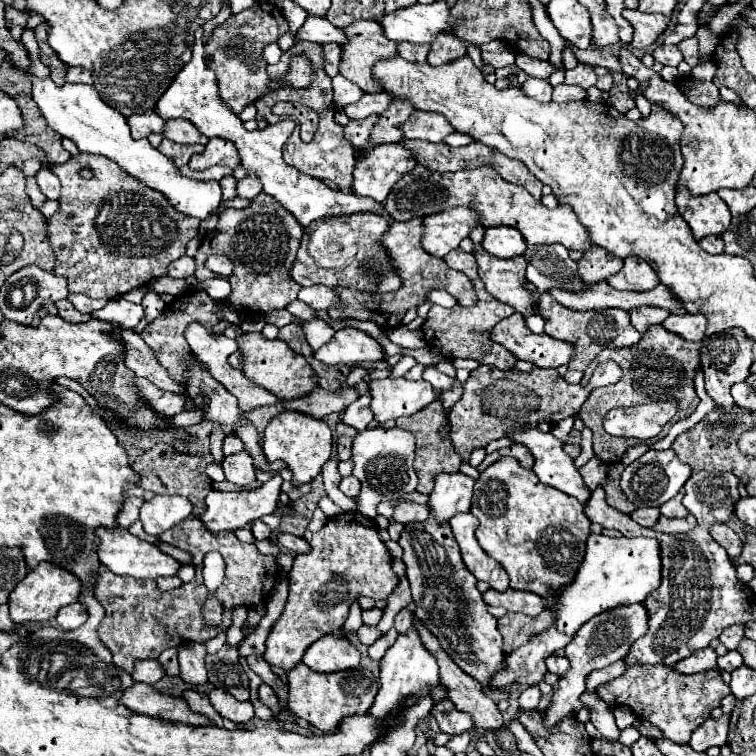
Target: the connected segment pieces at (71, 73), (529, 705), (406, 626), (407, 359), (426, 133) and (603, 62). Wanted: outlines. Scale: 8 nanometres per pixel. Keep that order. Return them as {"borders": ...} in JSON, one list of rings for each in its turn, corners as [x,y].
{"borders":[[[[69,68],[67,70],[67,76],[65,76],[67,82],[83,82],[83,84],[91,84],[91,72],[85,70],[85,68]]],[[[531,686],[531,688],[523,690],[521,696],[519,696],[519,704],[521,704],[521,708],[523,708],[525,712],[537,710],[539,702],[541,702],[541,690],[539,690],[537,686]]],[[[407,606],[407,608],[403,608],[397,616],[395,616],[395,630],[399,632],[399,634],[405,634],[405,632],[409,632],[411,630],[411,618],[413,618],[413,610]]],[[[405,354],[397,364],[395,364],[395,368],[391,370],[391,378],[399,378],[399,376],[405,376],[413,366],[415,366],[417,362],[415,362],[415,358],[413,356],[409,356],[409,354]]],[[[415,110],[411,118],[401,126],[405,138],[419,138],[427,142],[443,142],[453,134],[453,126],[443,114],[437,112],[421,112]]],[[[569,46],[575,54],[575,58],[579,62],[585,62],[585,64],[593,64],[593,66],[603,66],[611,72],[621,72],[621,66],[619,66],[619,58],[611,56],[605,48],[599,48],[599,46],[589,46],[587,50],[577,50],[573,46]]]]}

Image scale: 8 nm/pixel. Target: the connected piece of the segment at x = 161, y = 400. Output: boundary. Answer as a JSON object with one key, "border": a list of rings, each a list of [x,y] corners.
{"border":[[[135,378],[135,384],[141,390],[139,394],[153,406],[153,410],[157,410],[165,416],[175,416],[175,414],[183,412],[187,402],[191,402],[189,394],[185,394],[185,392],[177,394],[177,392],[161,390],[151,380],[145,380],[145,378]]]}

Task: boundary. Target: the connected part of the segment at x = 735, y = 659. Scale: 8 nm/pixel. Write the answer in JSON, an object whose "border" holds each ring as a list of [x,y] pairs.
{"border":[[[731,650],[731,652],[727,652],[725,656],[717,658],[717,666],[719,666],[721,670],[731,672],[731,670],[735,670],[735,668],[743,666],[743,656],[741,656],[737,650]]]}

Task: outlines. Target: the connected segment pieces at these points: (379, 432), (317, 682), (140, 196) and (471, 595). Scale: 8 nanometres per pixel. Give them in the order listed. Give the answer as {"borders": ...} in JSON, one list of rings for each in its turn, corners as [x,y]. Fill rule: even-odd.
{"borders":[[[[367,428],[357,434],[353,440],[353,476],[361,480],[361,492],[359,492],[359,504],[357,510],[365,514],[367,518],[377,516],[377,502],[393,500],[395,496],[405,496],[415,492],[417,488],[417,474],[413,468],[415,458],[415,438],[411,432],[401,428]]],[[[299,662],[293,670],[289,670],[287,682],[289,682],[289,708],[299,718],[307,720],[313,728],[325,734],[335,732],[337,726],[349,716],[367,714],[379,690],[379,682],[371,670],[355,668],[355,670],[345,670],[345,672],[321,674],[321,672],[313,672],[303,662]]],[[[79,154],[71,156],[71,160],[67,160],[65,164],[53,166],[53,172],[61,180],[61,206],[59,212],[49,218],[49,240],[57,256],[55,274],[67,278],[67,286],[71,292],[113,300],[133,288],[147,286],[151,278],[167,276],[169,264],[185,254],[187,242],[199,232],[201,220],[187,218],[179,210],[173,210],[173,206],[165,202],[165,194],[161,194],[159,190],[149,190],[149,186],[137,182],[137,178],[131,178],[131,174],[125,174],[125,170],[121,170],[109,158]],[[85,166],[95,172],[95,178],[89,182],[79,178],[79,170]]],[[[429,516],[425,522],[407,524],[405,532],[401,534],[399,544],[403,546],[403,562],[407,566],[407,578],[411,582],[413,602],[415,602],[415,616],[425,622],[425,626],[437,636],[441,648],[453,658],[453,662],[469,676],[473,676],[481,686],[489,686],[493,676],[501,670],[505,670],[505,654],[501,650],[501,634],[497,630],[497,618],[493,618],[487,612],[487,604],[483,600],[483,594],[477,590],[475,576],[463,566],[459,546],[453,538],[453,532],[447,524],[437,522],[437,518]]]]}

